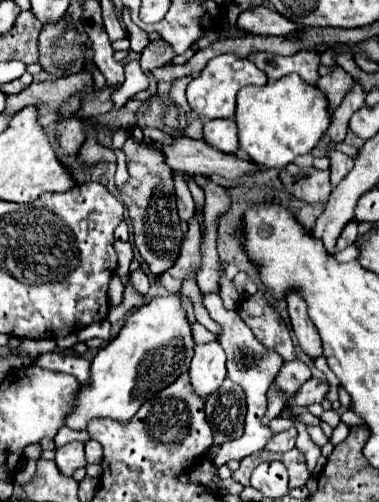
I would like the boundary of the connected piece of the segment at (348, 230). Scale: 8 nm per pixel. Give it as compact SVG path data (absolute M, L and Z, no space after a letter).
M351 219L351 223L345 225L343 229L343 235L339 235L339 241L337 241L337 249L345 249L347 245L351 245L355 239L357 239L357 229L359 229L359 223L355 219Z

